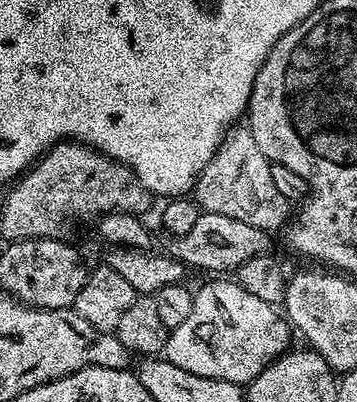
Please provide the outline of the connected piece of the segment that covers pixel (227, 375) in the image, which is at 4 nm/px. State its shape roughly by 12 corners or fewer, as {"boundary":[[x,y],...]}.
{"boundary":[[221,276],[196,287],[164,357],[248,384],[290,349],[270,303]]}

